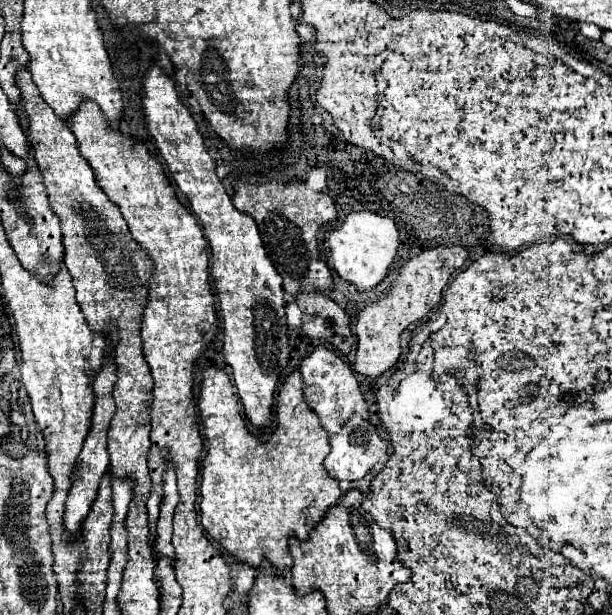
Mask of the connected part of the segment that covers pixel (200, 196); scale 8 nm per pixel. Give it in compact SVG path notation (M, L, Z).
M149 69L145 75L143 107L149 133L167 161L177 187L189 197L191 209L209 239L210 272L223 317L225 361L233 369L233 381L247 419L263 431L273 421L275 395L281 389L289 363L283 279L269 261L253 219L233 207L189 109L179 101L173 81L161 69Z

